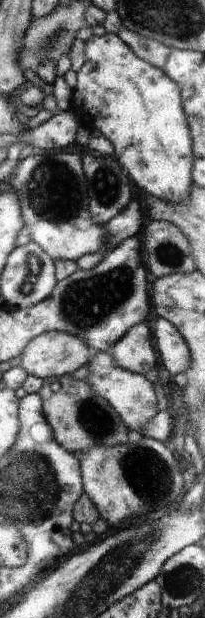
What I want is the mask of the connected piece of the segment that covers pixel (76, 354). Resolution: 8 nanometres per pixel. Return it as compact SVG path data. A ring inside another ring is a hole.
M51 330L40 336L34 337L20 355L20 365L28 375L40 378L55 378L65 374L72 374L89 363L89 346L79 336L64 332Z

